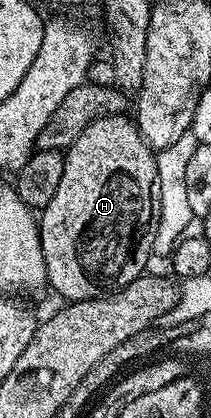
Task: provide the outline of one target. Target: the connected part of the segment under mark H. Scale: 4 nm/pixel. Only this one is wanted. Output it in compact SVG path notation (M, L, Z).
M116 115L113 117L102 117L93 123L89 123L89 127L85 127L85 131L81 131L81 135L73 142L70 149L66 150L63 162L65 163L65 171L61 175L61 183L57 187L53 199L49 199L49 203L38 214L39 222L39 238L41 239L41 251L45 259L45 271L47 272L47 285L55 288L64 298L64 302L72 303L75 301L92 301L98 297L106 297L112 293L118 293L120 289L124 289L129 283L136 281L138 277L144 276L147 260L152 260L151 252L151 236L153 226L156 224L157 214L160 207L161 186L159 182L158 163L156 154L153 152L147 140L139 133L139 127L134 120L127 115Z

